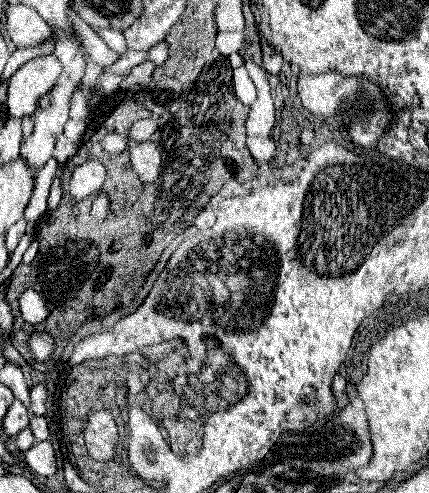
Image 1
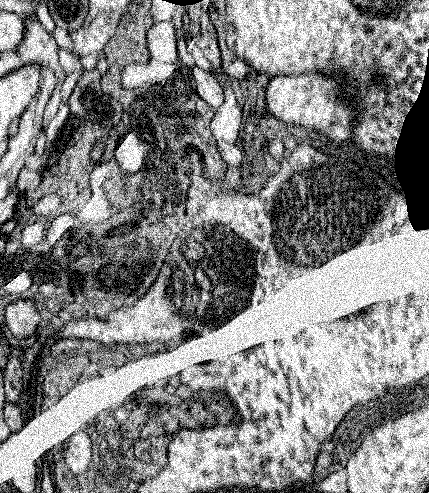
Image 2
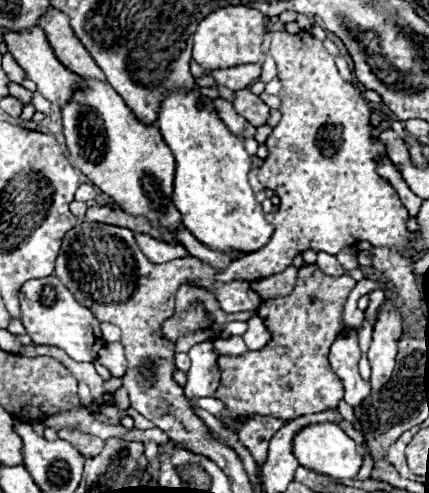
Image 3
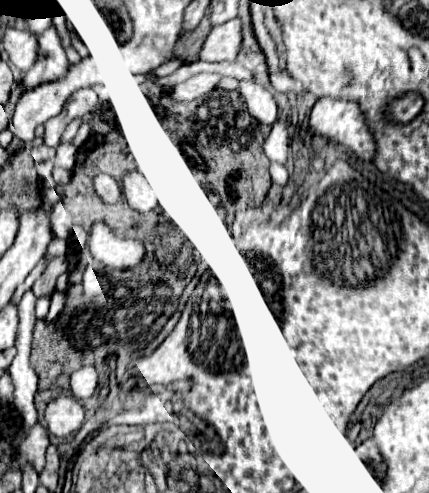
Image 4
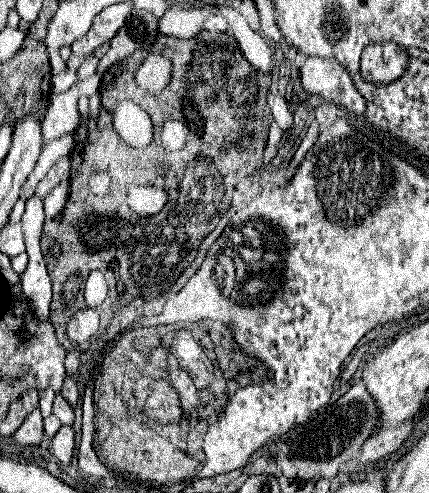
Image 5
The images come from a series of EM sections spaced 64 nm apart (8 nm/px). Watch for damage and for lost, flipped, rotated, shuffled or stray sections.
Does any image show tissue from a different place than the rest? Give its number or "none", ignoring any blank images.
3

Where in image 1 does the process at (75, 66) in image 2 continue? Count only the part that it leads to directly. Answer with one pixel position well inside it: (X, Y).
(104, 56)

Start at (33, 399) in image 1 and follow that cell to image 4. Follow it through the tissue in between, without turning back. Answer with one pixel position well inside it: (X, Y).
(50, 478)

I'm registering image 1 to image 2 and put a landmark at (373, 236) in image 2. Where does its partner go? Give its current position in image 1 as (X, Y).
(420, 206)

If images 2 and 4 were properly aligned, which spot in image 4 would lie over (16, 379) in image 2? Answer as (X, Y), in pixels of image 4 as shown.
(48, 468)

